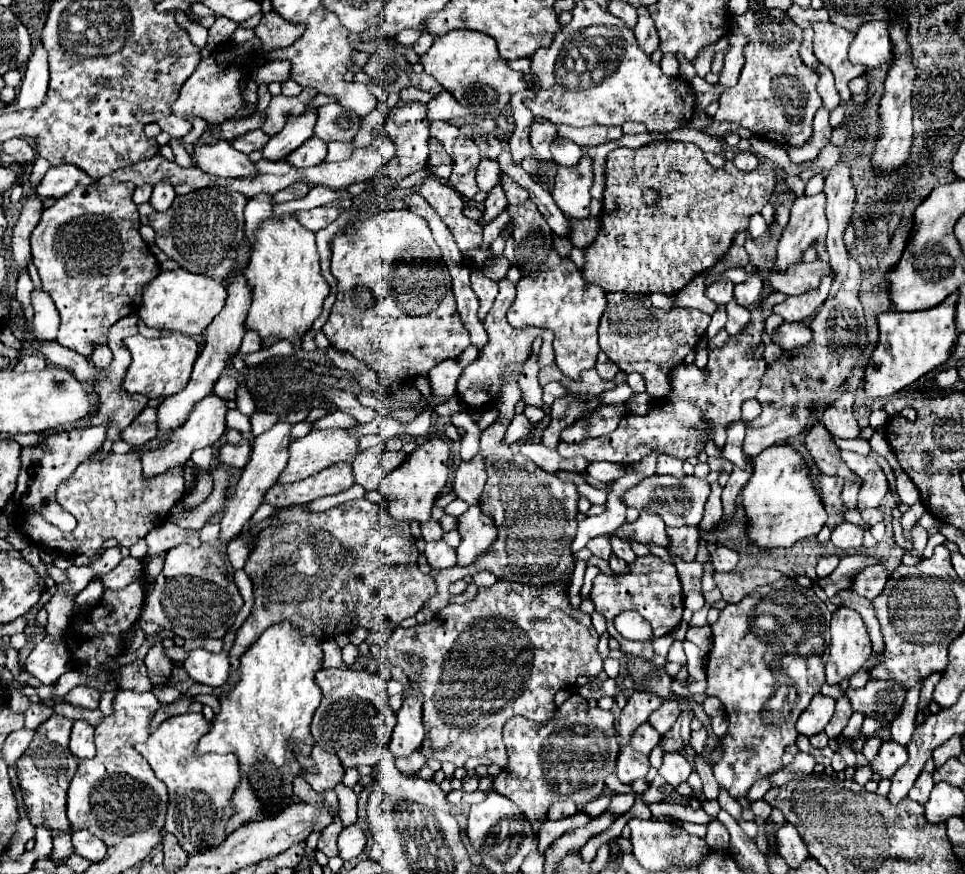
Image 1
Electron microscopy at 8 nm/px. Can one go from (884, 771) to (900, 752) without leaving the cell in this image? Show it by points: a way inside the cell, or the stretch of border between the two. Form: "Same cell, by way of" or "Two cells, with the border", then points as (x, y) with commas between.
Same cell, by way of (893, 761)

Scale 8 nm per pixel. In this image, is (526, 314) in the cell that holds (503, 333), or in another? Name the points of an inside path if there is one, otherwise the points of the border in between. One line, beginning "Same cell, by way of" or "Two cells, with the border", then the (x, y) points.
Two cells, with the border (516, 286), (517, 295), (515, 301), (507, 312), (508, 323), (515, 328), (539, 327), (550, 330), (553, 333), (552, 347), (555, 353), (555, 364)

